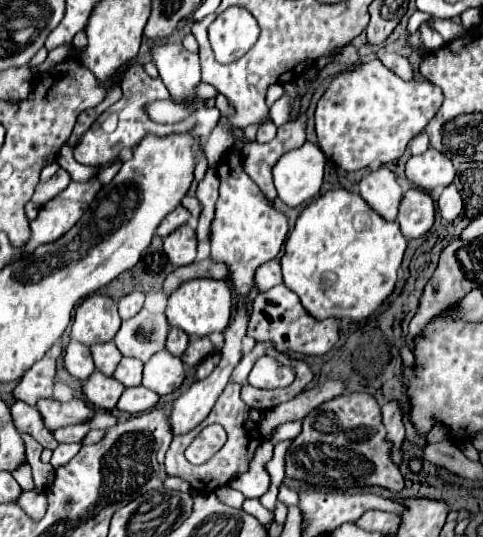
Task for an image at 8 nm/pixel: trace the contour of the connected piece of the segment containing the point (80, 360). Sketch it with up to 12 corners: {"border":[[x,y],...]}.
{"border":[[70,341],[64,367],[84,381],[96,369],[90,349]]}

